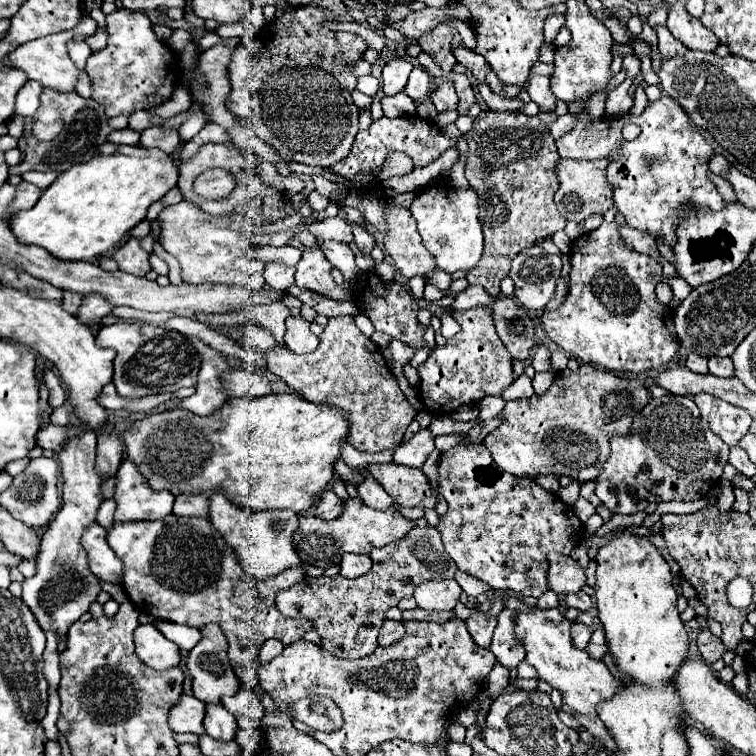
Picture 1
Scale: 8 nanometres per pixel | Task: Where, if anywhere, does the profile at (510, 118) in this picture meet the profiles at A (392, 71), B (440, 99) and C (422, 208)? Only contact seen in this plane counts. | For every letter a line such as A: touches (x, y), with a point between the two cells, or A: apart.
A: apart
B: apart
C: touches (480, 225)

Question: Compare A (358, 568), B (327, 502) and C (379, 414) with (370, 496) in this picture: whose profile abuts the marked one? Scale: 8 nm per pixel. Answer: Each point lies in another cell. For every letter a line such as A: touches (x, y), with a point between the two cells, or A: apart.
A: apart
B: apart
C: apart

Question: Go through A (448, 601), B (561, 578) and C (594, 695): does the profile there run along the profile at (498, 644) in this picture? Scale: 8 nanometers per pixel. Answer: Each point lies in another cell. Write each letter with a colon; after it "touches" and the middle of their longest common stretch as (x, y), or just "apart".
A: apart
B: apart
C: touches (516, 638)

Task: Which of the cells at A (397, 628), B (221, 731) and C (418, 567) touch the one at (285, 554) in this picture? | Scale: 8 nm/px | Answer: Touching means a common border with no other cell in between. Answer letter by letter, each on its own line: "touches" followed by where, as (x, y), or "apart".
A: apart
B: apart
C: touches (313, 576)

